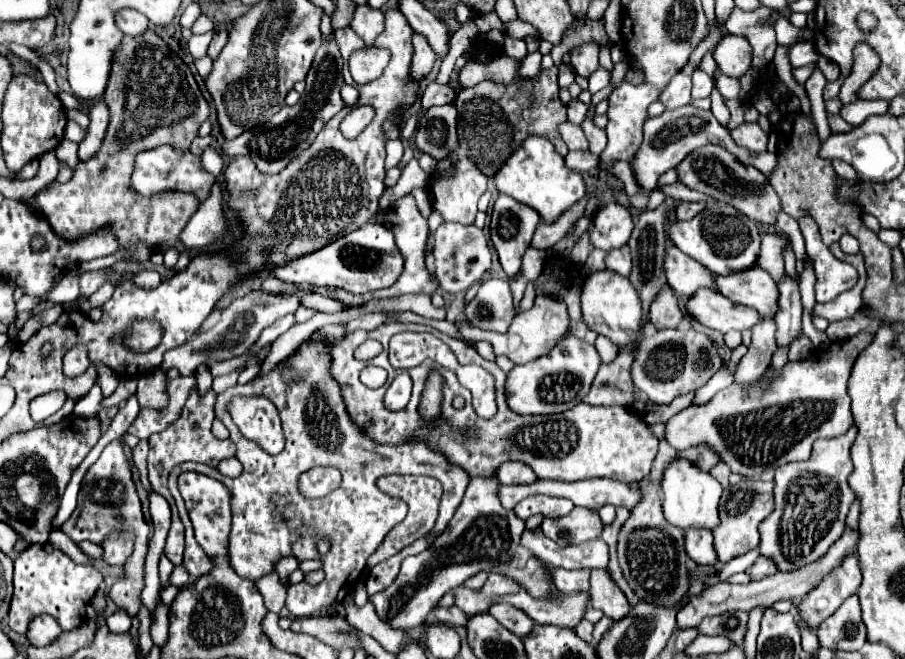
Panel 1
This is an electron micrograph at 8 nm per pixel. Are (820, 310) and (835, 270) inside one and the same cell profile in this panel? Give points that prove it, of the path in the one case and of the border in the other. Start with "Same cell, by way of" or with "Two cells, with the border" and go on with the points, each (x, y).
Two cells, with the border (817, 302), (827, 303), (833, 301), (839, 295), (852, 290), (852, 287), (856, 286), (859, 279), (858, 270), (848, 262), (834, 257), (829, 247)

